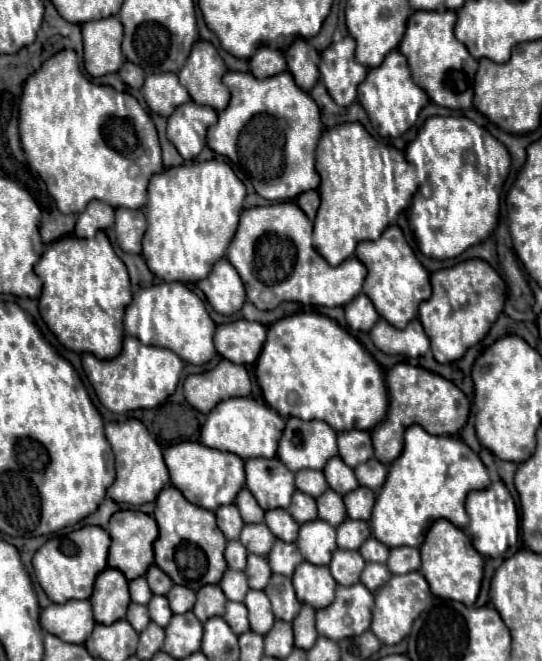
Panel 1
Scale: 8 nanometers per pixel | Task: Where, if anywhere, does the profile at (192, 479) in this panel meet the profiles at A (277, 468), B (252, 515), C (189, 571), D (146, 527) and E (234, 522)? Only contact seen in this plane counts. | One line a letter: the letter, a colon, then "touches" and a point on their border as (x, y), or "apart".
A: touches (244, 472)
B: touches (237, 493)
C: touches (190, 500)
D: apart
E: touches (223, 504)

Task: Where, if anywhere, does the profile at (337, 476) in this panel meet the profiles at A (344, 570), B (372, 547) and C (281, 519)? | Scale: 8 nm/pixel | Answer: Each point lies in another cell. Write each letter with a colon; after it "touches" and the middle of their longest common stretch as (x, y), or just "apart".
A: apart
B: apart
C: apart

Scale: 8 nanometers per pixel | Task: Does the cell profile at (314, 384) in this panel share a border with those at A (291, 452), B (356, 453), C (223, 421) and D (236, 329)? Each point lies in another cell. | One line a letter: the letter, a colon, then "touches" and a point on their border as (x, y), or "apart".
A: touches (312, 420)
B: touches (354, 428)
C: touches (273, 408)
D: touches (263, 344)

